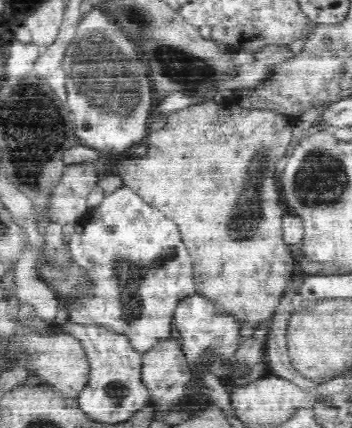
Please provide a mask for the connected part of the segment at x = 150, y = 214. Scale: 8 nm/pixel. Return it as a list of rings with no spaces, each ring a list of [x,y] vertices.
[[[122,185],[76,223],[69,248],[76,263],[96,282],[94,295],[78,297],[78,303],[67,306],[70,321],[103,325],[122,333],[139,353],[171,337],[176,306],[188,293],[194,293],[196,285],[192,259],[176,223]]]

